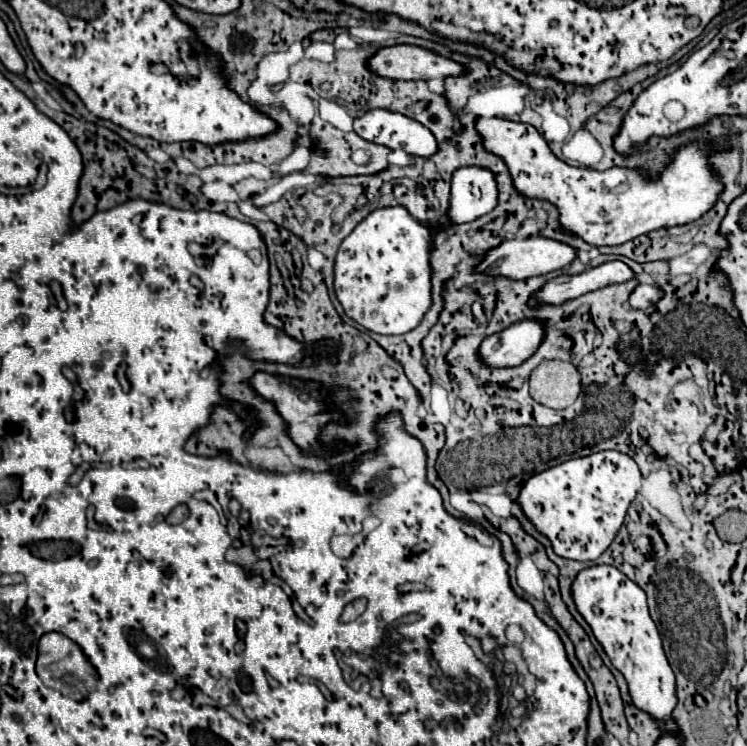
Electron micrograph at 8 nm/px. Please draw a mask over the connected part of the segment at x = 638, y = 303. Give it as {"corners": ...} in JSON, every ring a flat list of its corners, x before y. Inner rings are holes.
{"corners":[[639,284,629,298,629,304,633,308,649,308,661,298,663,298,663,290,657,284]]}

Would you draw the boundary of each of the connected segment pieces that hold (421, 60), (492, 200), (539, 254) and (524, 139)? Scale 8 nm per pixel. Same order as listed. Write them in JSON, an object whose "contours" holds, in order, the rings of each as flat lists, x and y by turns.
{"contours":[[[421,46,381,48,369,60,369,68,375,74,391,80,431,80,463,76,467,72,463,64,457,64]],[[461,166,453,172,447,218,451,224,473,222,497,206,497,180,481,166]],[[531,236,525,240,511,238,511,240,505,240,501,246,493,248,487,254,487,258,477,266,477,270,485,272,485,274,493,274,493,276,503,274,513,280,523,280,529,276,541,276,541,274,561,270,561,268,569,266,575,258,577,258,577,250,573,246,567,246,563,242,557,242,557,240,551,240,545,236]],[[479,118,475,128,485,148,505,160,515,188,529,198,553,202,559,208,563,230,581,236,591,246,615,246,665,226,695,222,715,206,719,194,725,190,709,164,709,156,729,150,729,140,695,140,683,144,671,154,671,162,665,170,661,170,657,178,651,178,643,170,613,168,599,172,591,168,573,168,549,150,547,140,531,124,503,118]]]}

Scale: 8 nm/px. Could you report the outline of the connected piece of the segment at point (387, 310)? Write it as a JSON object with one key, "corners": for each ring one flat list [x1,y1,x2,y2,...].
{"corners":[[387,206,367,214,355,230,341,242,335,258,335,294,349,318,379,334,405,334,419,326,431,306,431,262,433,236,443,226,417,222,403,206]]}

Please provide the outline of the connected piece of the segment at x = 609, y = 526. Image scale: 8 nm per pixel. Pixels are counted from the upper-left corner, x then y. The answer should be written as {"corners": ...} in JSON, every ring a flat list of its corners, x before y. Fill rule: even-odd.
{"corners":[[617,450,597,452,585,458,571,458,555,468,535,474,525,482,519,504,535,528,545,534,555,554,571,560,599,558,619,532,629,504,641,490,643,476,637,462],[587,526,599,526,589,530]]}

